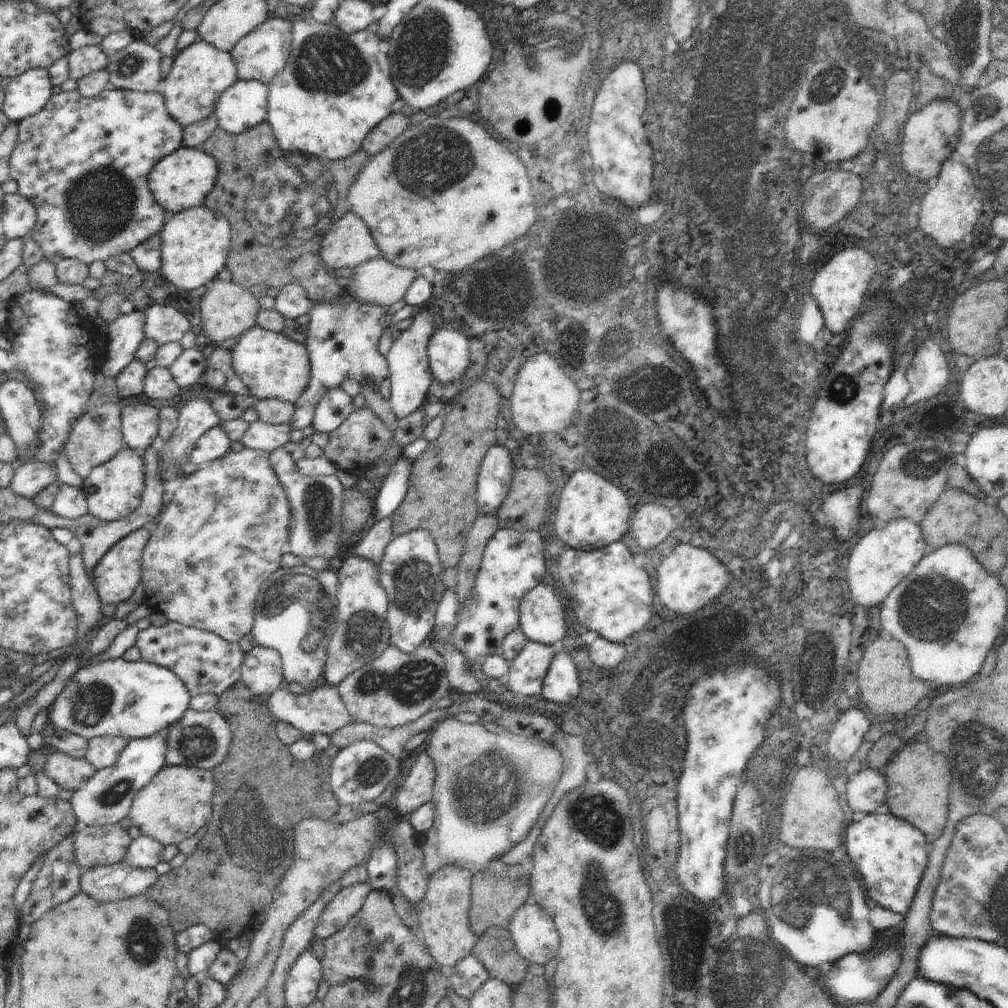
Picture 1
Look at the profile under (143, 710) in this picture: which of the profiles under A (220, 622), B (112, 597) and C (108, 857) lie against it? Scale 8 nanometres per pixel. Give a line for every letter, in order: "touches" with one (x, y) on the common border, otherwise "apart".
A: apart
B: apart
C: apart

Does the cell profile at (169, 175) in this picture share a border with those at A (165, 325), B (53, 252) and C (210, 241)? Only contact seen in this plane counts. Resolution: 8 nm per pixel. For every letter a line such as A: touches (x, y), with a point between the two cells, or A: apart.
A: apart
B: touches (148, 181)
C: touches (188, 208)

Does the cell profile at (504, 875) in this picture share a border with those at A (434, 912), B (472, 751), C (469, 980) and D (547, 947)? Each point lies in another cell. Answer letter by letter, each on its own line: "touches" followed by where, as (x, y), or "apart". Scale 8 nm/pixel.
A: touches (470, 908)
B: touches (483, 869)
C: apart
D: touches (514, 915)

